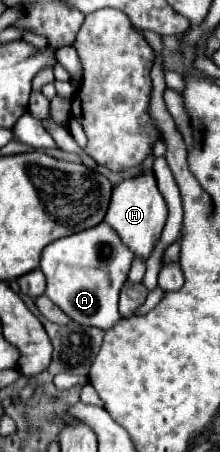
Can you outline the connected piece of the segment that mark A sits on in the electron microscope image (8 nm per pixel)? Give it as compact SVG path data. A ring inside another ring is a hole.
M105 221L93 229L57 239L41 255L41 271L47 277L45 295L73 321L107 331L121 319L117 311L119 291L129 275L133 257L129 247L121 243L119 235Z

